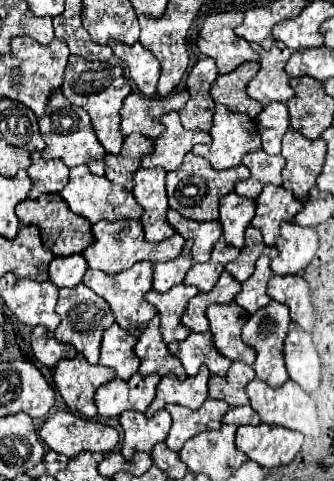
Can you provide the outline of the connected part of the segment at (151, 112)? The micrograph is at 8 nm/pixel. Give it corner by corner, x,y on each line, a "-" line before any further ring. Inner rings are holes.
188,90
170,94
168,98
144,98
138,92
132,92
122,106
122,124
120,130
124,136
138,132
156,140
164,132
164,124
160,124
160,116
180,110
190,100

